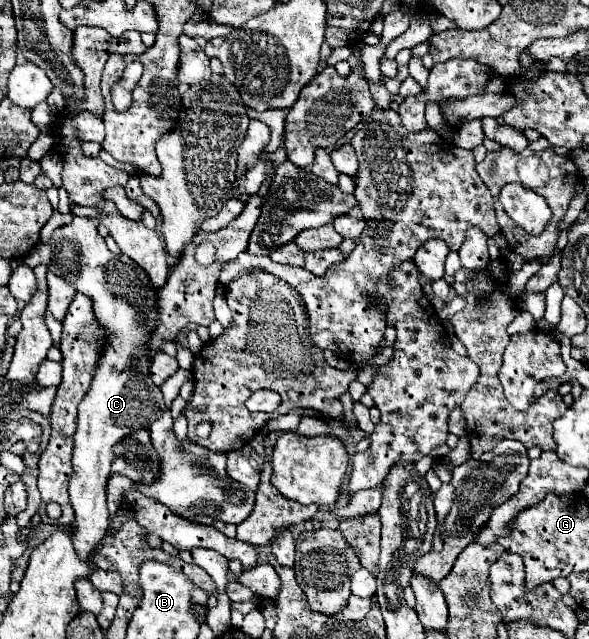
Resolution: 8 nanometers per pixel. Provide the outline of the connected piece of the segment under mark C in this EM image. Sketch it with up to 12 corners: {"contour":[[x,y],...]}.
{"contour":[[74,217],[24,261],[88,295],[110,335],[78,407],[72,543],[106,535],[112,447],[162,417],[156,289]]}

